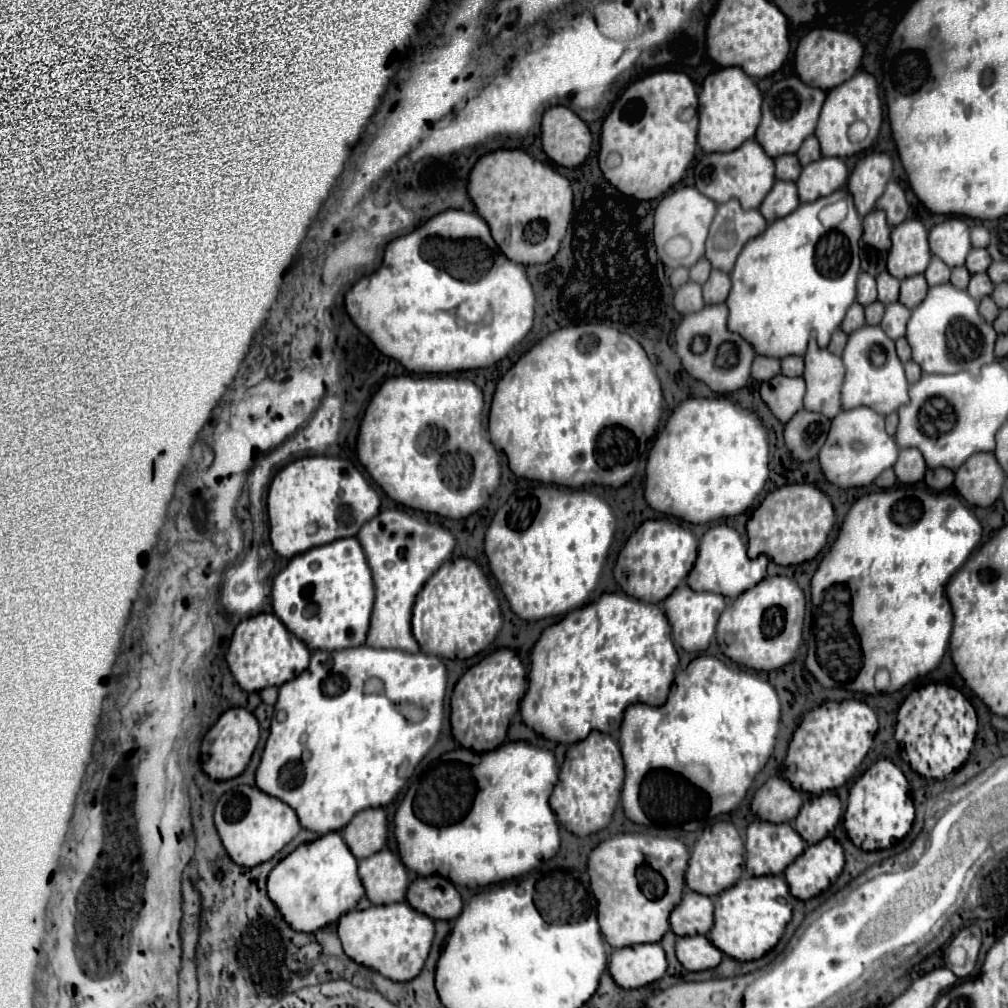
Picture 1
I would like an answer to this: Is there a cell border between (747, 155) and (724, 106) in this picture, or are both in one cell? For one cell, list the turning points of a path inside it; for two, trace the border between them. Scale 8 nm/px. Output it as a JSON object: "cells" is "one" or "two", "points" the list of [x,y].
{"cells":"two","points":[[703,154],[735,151],[736,148],[742,147],[743,143],[746,143],[749,139],[755,138]]}

